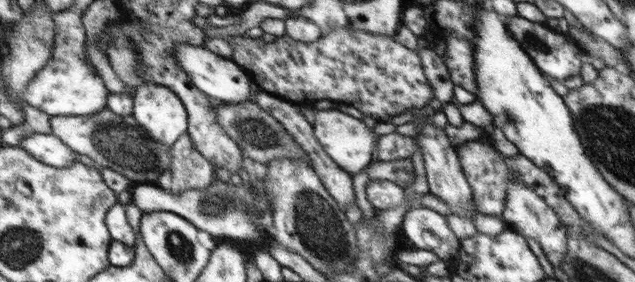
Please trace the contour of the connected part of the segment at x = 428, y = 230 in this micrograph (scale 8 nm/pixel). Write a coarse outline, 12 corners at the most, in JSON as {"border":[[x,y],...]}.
{"border":[[426,207],[403,213],[400,231],[448,263],[461,245],[445,216]]}

